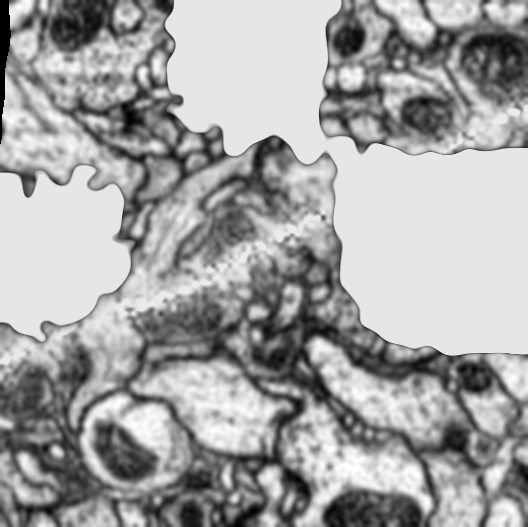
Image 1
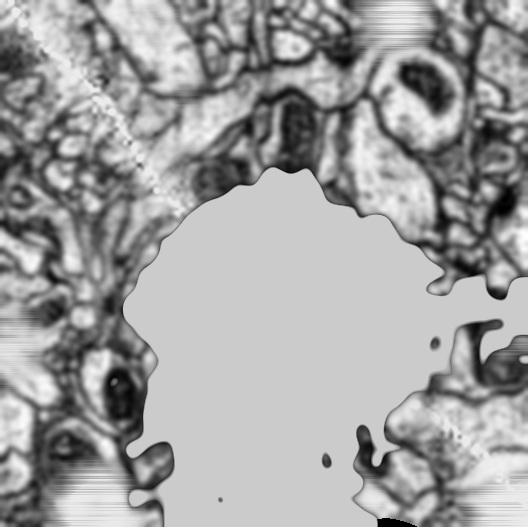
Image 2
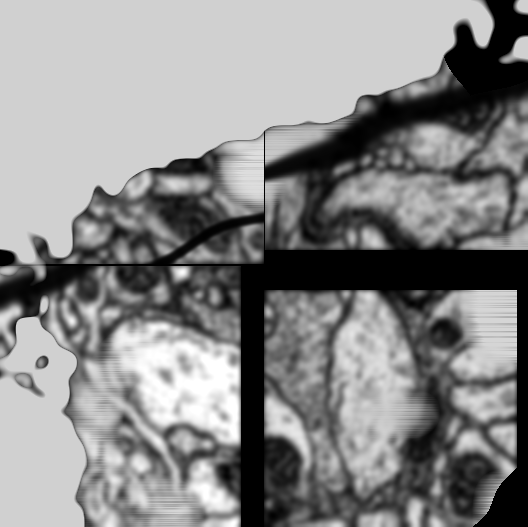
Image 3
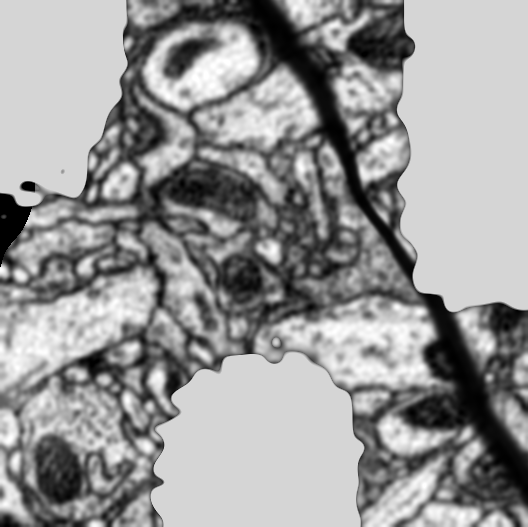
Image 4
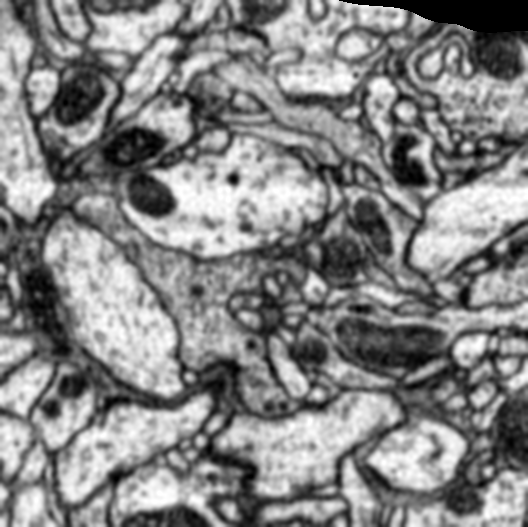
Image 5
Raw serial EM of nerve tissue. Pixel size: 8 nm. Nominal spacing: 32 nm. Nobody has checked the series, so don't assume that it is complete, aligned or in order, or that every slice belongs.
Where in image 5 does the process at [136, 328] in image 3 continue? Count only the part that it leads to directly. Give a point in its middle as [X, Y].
[243, 201]

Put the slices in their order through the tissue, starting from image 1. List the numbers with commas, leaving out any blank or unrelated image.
1, 2, 4, 3, 5

